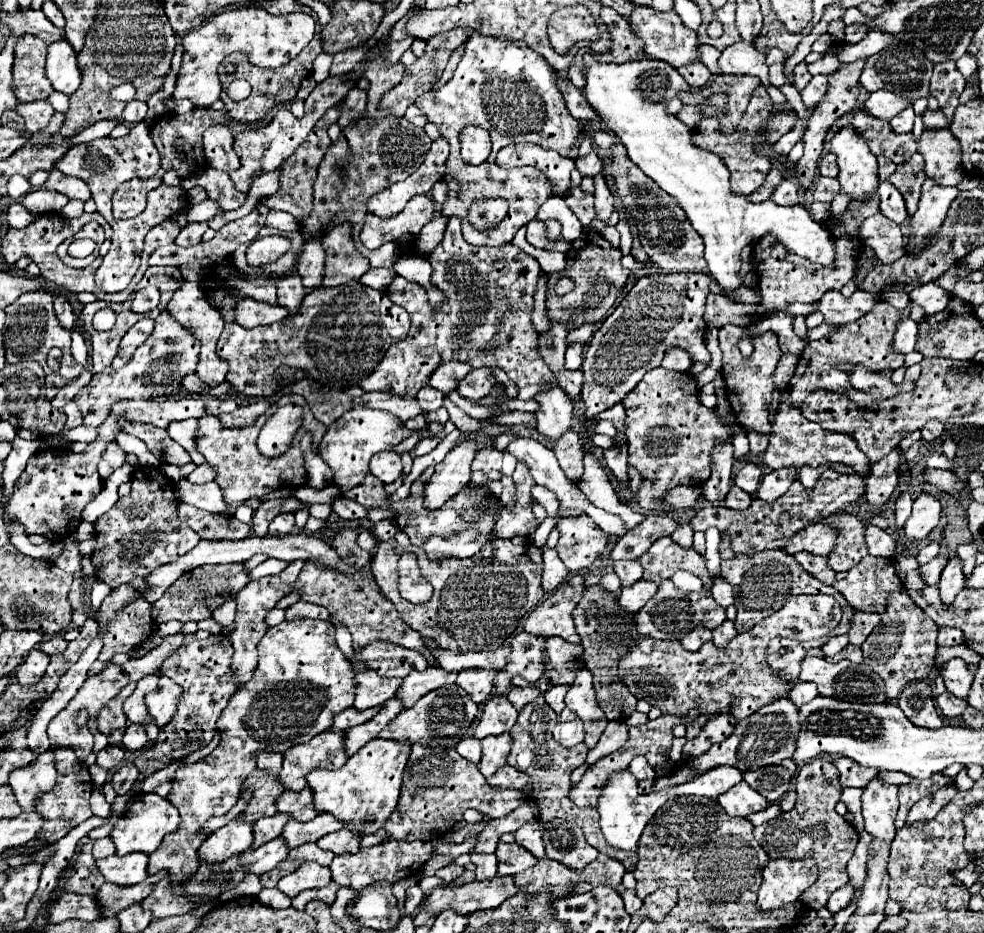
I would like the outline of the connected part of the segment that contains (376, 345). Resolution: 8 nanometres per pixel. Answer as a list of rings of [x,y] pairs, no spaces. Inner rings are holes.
[[[360,281],[338,285],[338,287],[316,287],[316,289],[312,289],[304,297],[296,319],[298,321],[292,321],[292,323],[280,321],[276,325],[254,327],[254,329],[238,327],[238,323],[226,323],[224,325],[224,331],[222,331],[218,345],[216,345],[216,351],[218,351],[220,359],[228,361],[230,369],[228,369],[226,381],[232,383],[232,387],[238,393],[270,397],[274,391],[282,389],[286,383],[292,383],[294,381],[292,377],[278,379],[274,375],[276,367],[280,367],[280,365],[304,369],[304,371],[308,371],[308,375],[312,379],[316,379],[318,383],[326,383],[328,387],[334,387],[334,389],[358,385],[360,379],[370,375],[370,371],[374,371],[374,367],[382,361],[382,355],[386,353],[390,343],[404,339],[408,335],[408,329],[410,329],[410,317],[406,315],[406,311],[402,311],[402,307],[390,303],[390,299],[386,299],[384,291],[376,291],[372,287],[366,287]]]

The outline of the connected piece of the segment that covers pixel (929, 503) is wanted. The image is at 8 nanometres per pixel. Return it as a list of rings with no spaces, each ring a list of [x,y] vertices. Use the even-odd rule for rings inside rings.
[[[920,493],[912,505],[912,515],[904,523],[906,539],[920,541],[938,525],[940,519],[940,501],[928,493]]]

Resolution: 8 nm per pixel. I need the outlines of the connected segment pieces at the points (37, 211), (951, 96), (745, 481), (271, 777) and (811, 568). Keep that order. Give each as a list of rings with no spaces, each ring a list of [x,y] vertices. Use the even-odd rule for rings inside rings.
[[[36,189],[36,191],[26,193],[20,203],[34,215],[42,215],[42,213],[50,213],[50,211],[60,211],[68,203],[68,197],[58,191]]]
[[[956,63],[934,65],[930,79],[930,95],[938,99],[948,125],[954,119],[954,109],[958,107],[958,95],[964,91],[964,87],[966,87],[966,79],[958,73]]]
[[[746,463],[746,465],[738,471],[738,475],[734,477],[734,485],[738,485],[740,489],[744,489],[746,493],[754,495],[756,489],[758,489],[760,479],[762,479],[762,469],[760,469],[758,465],[754,465],[754,463]]]
[[[256,769],[254,775],[250,775],[246,779],[242,789],[254,791],[252,801],[248,803],[248,807],[242,813],[246,817],[246,821],[258,821],[260,817],[270,817],[278,811],[276,801],[282,795],[284,785],[278,783],[278,775],[274,775],[272,771]]]
[[[800,551],[800,553],[794,555],[794,559],[796,559],[810,575],[814,575],[816,579],[820,579],[822,583],[832,585],[836,571],[832,571],[832,569],[828,567],[828,557],[818,557],[818,555],[812,555],[812,553],[808,553],[808,551]]]

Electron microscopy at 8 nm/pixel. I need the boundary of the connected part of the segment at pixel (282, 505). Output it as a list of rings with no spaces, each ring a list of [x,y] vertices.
[[[288,497],[288,499],[272,499],[266,503],[260,503],[260,507],[254,513],[252,519],[252,531],[256,537],[266,537],[268,525],[270,521],[278,515],[278,513],[288,513],[288,511],[298,511],[298,499],[296,497]]]

